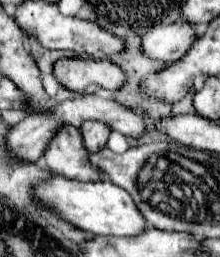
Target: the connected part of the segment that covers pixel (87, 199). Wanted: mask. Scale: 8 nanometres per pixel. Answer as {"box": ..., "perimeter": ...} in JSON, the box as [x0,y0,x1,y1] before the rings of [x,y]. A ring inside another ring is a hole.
{"box":[37,176,147,236],"perimeter":[[[53,176],[51,182],[37,186],[37,200],[57,212],[63,220],[73,224],[75,228],[87,230],[99,236],[137,236],[147,230],[147,220],[137,210],[131,196],[117,184],[109,180],[99,182],[79,182],[67,180],[63,176]]]}

